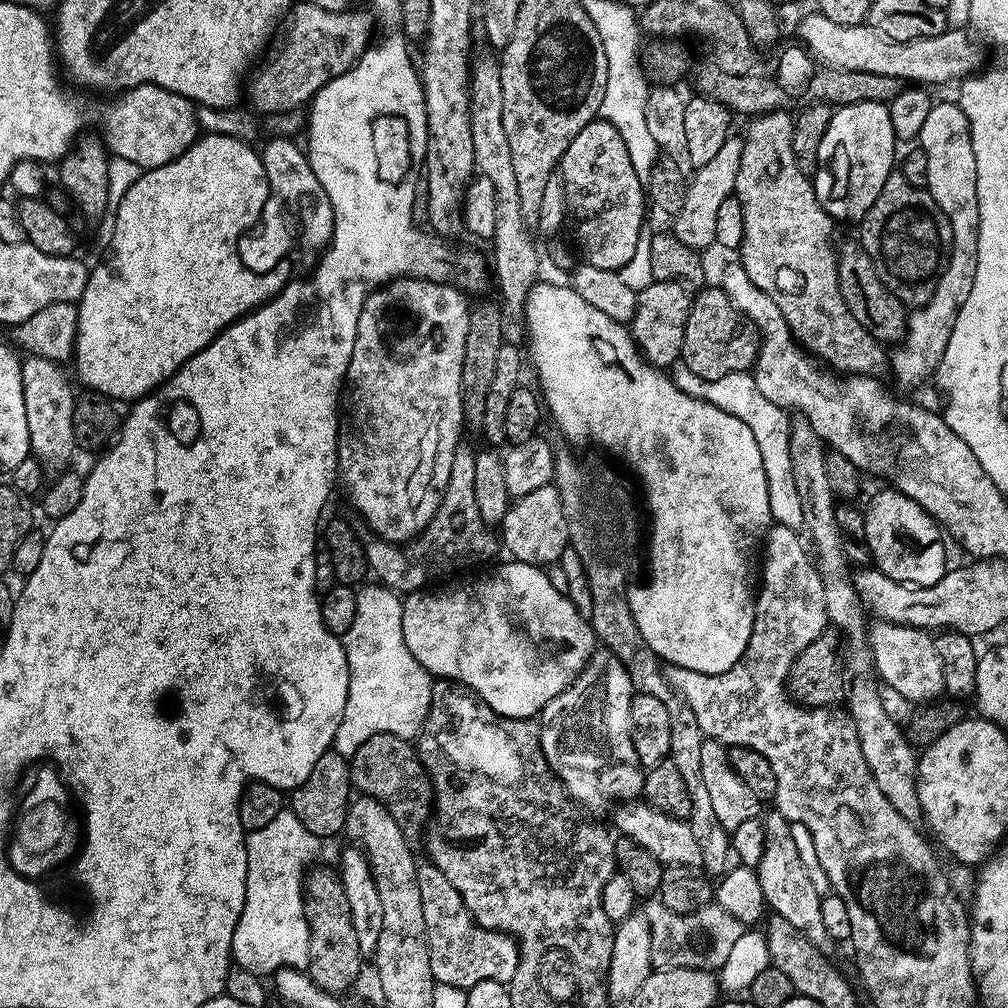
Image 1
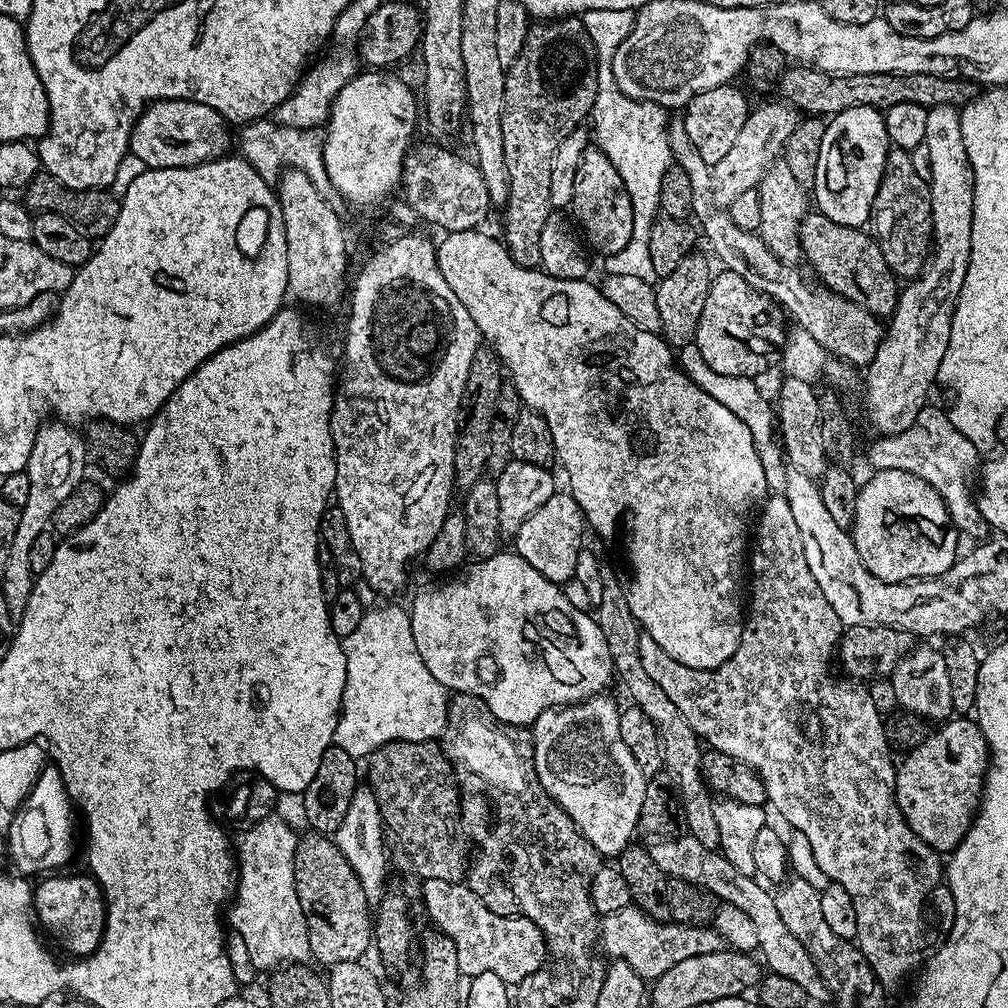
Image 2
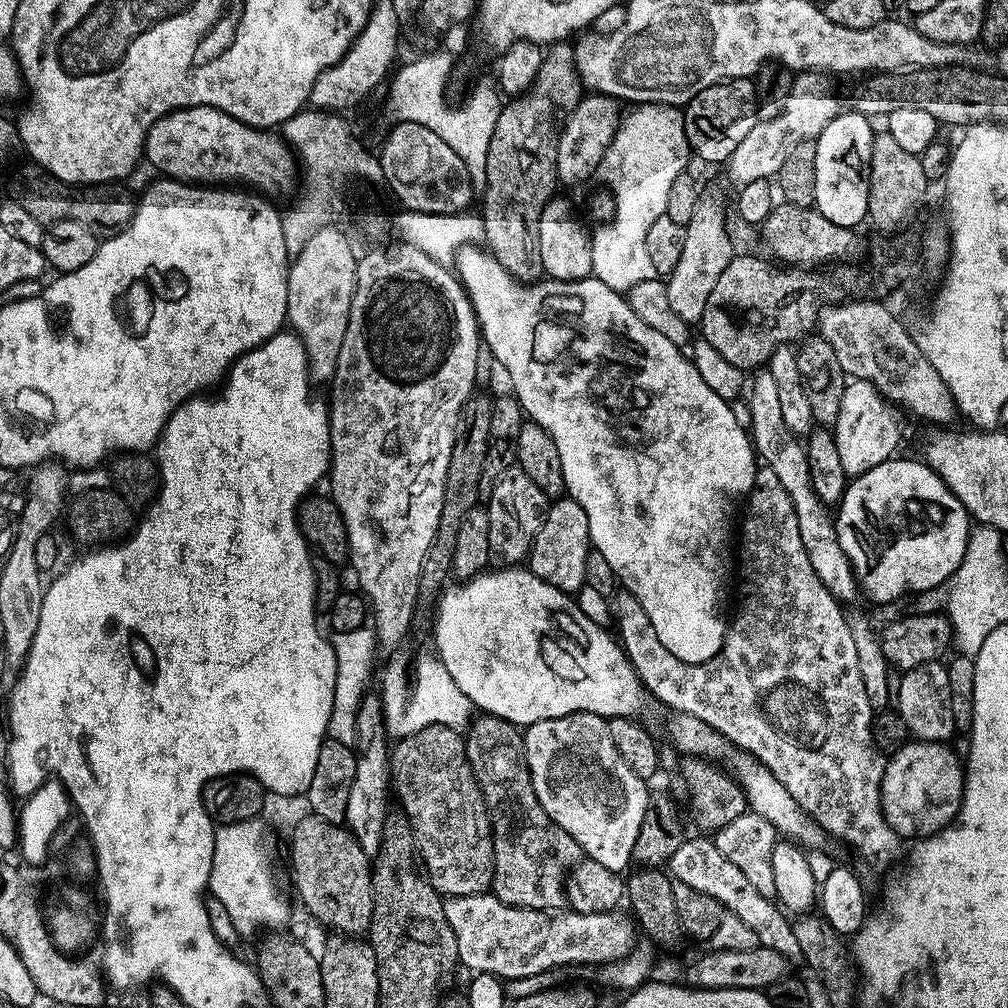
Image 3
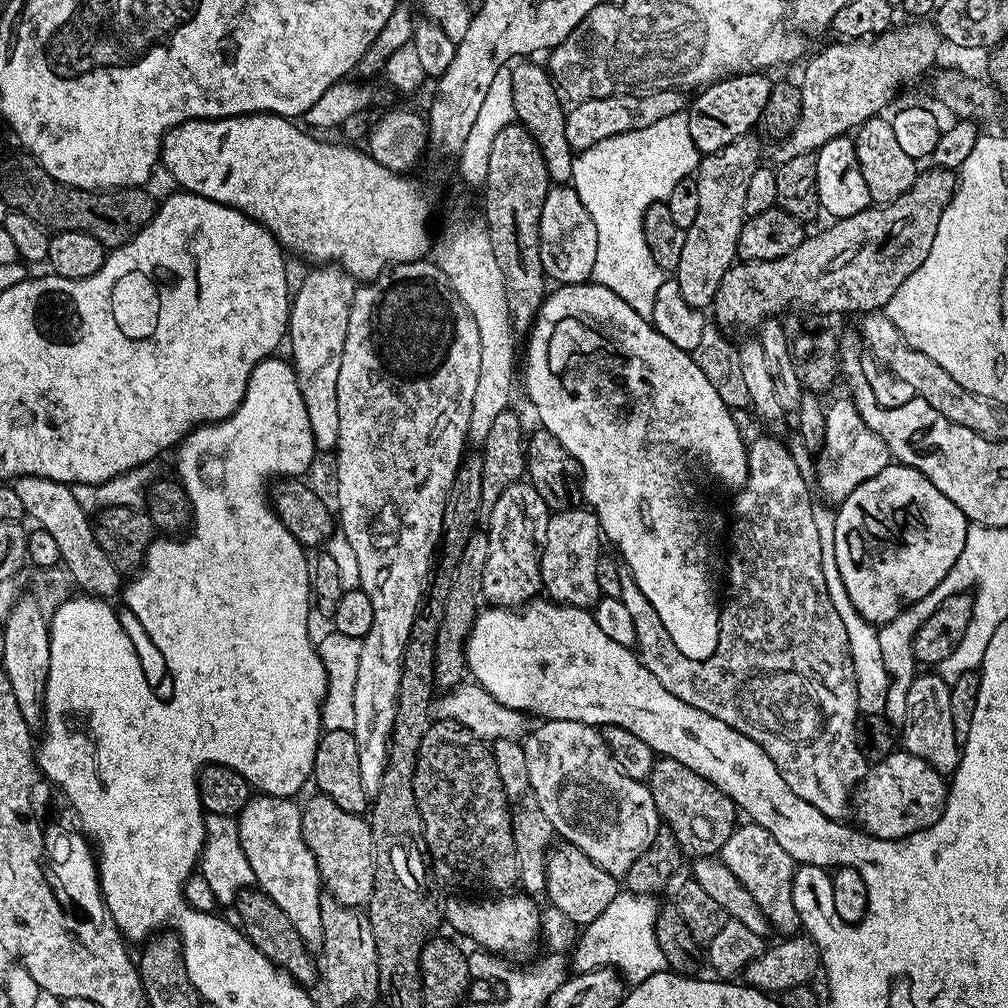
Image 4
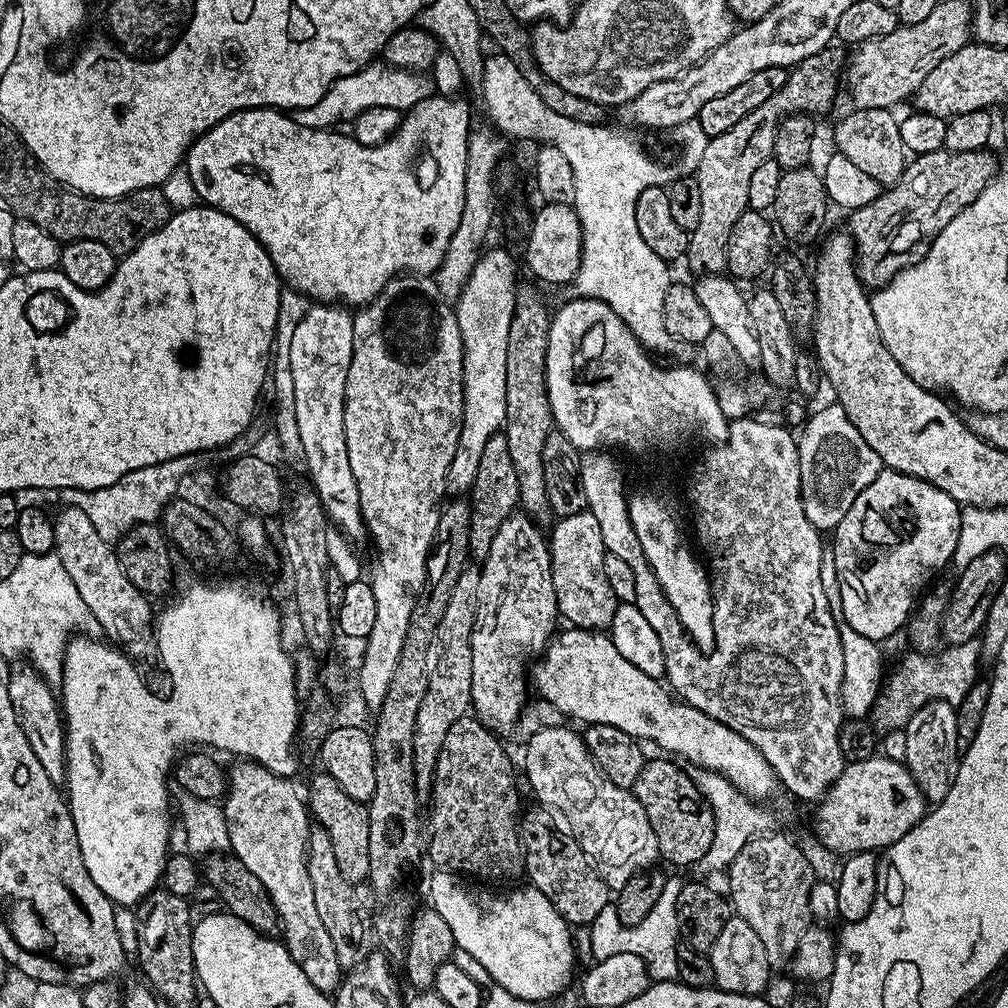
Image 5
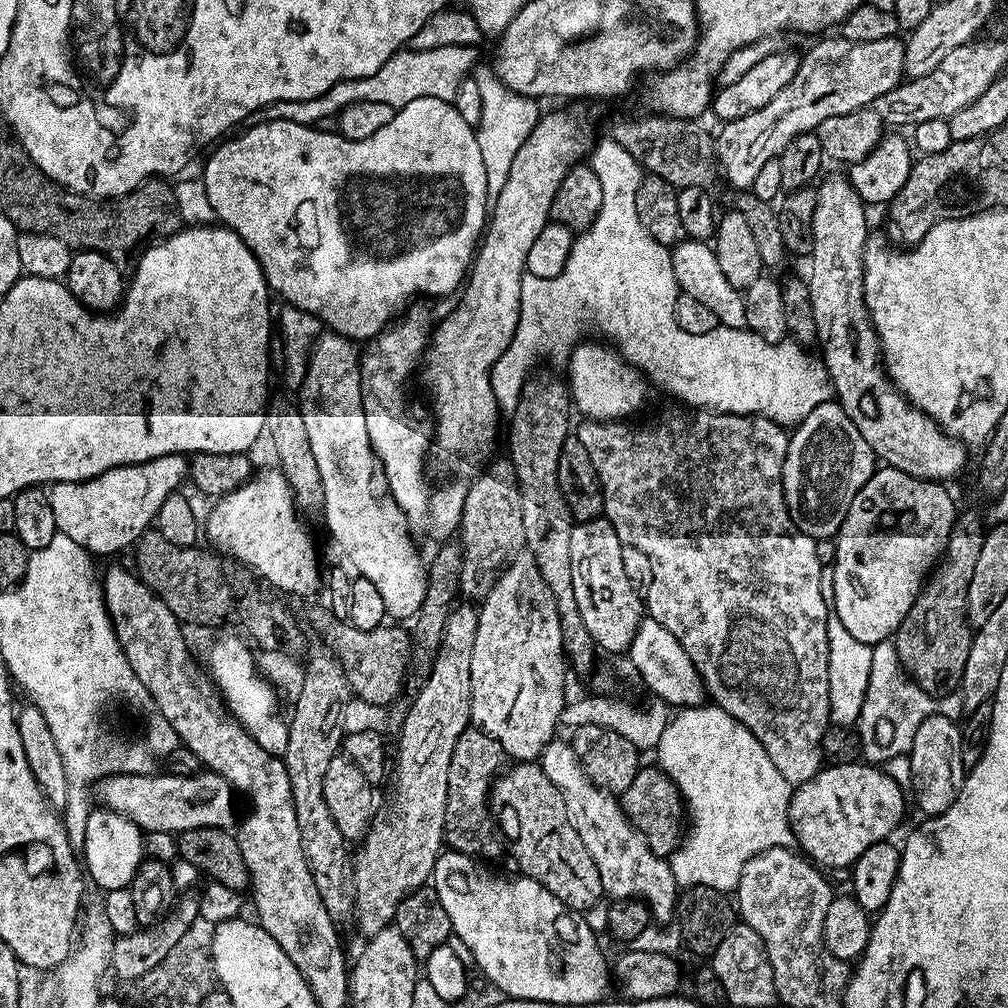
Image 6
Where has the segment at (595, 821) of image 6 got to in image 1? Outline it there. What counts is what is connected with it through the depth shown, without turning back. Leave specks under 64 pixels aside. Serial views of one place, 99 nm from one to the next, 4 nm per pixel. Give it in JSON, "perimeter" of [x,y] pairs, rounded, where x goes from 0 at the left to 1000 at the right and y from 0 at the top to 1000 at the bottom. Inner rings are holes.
{"perimeter":[[[592,645],[571,676],[534,707],[538,748],[548,761],[548,767],[560,779],[560,785],[580,803],[599,802],[606,794],[627,796],[639,785],[639,766],[633,756],[633,748],[629,748],[627,735],[625,700],[628,689],[625,671],[615,654],[602,645]]]}

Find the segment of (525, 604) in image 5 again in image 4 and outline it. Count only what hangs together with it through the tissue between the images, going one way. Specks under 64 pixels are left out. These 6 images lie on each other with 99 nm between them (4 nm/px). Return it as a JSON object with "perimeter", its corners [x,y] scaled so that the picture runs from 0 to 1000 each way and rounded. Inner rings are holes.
{"perimeter":[[[513,478],[498,486],[498,494],[490,498],[488,512],[482,521],[486,550],[482,554],[482,569],[478,569],[479,594],[485,600],[498,603],[519,601],[535,592],[536,546],[542,534],[546,506],[530,482]]]}

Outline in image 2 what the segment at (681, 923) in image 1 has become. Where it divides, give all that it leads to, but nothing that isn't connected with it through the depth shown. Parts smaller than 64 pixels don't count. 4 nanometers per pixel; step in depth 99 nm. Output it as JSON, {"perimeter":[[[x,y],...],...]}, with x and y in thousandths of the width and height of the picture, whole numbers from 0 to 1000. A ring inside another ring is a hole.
{"perimeter":[[[628,896],[598,910],[595,913],[595,924],[598,943],[607,952],[619,952],[621,958],[625,958],[640,974],[652,972],[655,967],[661,965],[661,962],[672,957],[673,954],[680,953],[681,950],[705,946],[716,940],[716,934],[709,920],[693,921],[670,915],[656,915],[650,913],[648,909],[643,909]]]}

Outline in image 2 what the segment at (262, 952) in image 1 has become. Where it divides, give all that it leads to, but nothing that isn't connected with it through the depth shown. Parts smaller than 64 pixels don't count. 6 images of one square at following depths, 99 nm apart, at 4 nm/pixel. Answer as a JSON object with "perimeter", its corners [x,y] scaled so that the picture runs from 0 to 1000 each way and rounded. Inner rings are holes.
{"perimeter":[[[277,809],[265,810],[263,813],[249,818],[246,825],[238,833],[238,841],[233,842],[232,848],[236,858],[236,872],[232,892],[229,894],[230,918],[229,924],[235,925],[244,935],[248,942],[248,951],[255,962],[273,962],[287,956],[302,954],[310,947],[306,934],[306,920],[304,911],[300,907],[300,899],[296,895],[294,876],[292,875],[292,847],[296,825],[293,825],[282,813],[277,813]]]}

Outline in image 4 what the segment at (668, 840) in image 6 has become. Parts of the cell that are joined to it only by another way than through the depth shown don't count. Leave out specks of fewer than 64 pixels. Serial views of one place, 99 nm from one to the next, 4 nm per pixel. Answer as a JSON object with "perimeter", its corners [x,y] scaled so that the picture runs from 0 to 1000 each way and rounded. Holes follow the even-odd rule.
{"perimeter":[[[652,752],[641,777],[656,814],[669,827],[676,846],[684,845],[687,851],[706,851],[714,846],[732,819],[732,803],[724,791],[696,772],[696,768],[688,768],[685,760],[669,756],[669,752]]]}

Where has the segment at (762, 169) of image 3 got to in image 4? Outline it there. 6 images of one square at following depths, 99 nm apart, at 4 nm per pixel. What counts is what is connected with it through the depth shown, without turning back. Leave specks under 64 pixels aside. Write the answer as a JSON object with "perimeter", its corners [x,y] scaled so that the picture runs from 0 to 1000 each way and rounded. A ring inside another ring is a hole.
{"perimeter":[[[901,22],[898,28],[891,28],[865,39],[828,42],[815,49],[799,65],[798,80],[792,83],[796,97],[794,120],[771,146],[774,147],[770,151],[771,160],[809,153],[828,135],[844,132],[865,116],[874,114],[892,83],[915,74],[917,70],[920,72],[929,63],[935,37],[928,23]]]}

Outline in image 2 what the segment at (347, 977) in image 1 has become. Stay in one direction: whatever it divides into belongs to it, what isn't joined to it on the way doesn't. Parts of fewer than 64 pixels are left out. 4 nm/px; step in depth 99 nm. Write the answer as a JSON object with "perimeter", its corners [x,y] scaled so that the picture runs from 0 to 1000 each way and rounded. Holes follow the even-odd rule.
{"perimeter":[[[321,827],[305,828],[294,834],[292,875],[306,920],[309,951],[320,958],[356,952],[371,935],[371,911],[363,887],[359,887],[359,879],[347,863],[347,855],[339,851],[332,832]]]}

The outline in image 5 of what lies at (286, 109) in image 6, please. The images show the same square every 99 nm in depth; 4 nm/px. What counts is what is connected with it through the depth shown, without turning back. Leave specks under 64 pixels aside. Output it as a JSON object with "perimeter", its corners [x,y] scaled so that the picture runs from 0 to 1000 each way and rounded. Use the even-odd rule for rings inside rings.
{"perimeter":[[[372,60],[351,73],[333,78],[320,97],[316,98],[312,105],[293,108],[289,112],[289,117],[298,125],[326,128],[335,120],[352,119],[355,113],[365,108],[381,107],[395,108],[398,111],[405,110],[415,100],[419,100],[431,92],[432,80],[422,72],[393,67],[380,61]]]}

